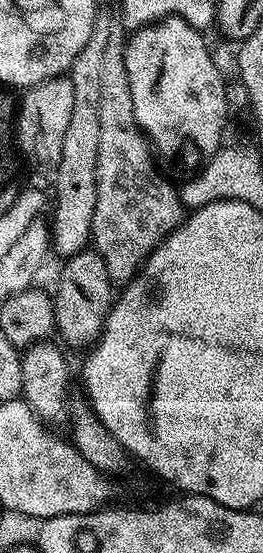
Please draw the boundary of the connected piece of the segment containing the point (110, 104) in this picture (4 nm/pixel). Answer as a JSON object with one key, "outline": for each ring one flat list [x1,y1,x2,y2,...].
{"outline":[[111,28,108,47,104,47,100,155,96,159,96,215,92,215,90,232,92,248,104,259,104,267,114,283,133,279,150,257,150,252,184,220,179,190,175,183,173,185,168,178,158,174,156,154,134,118,121,32,121,28]]}

